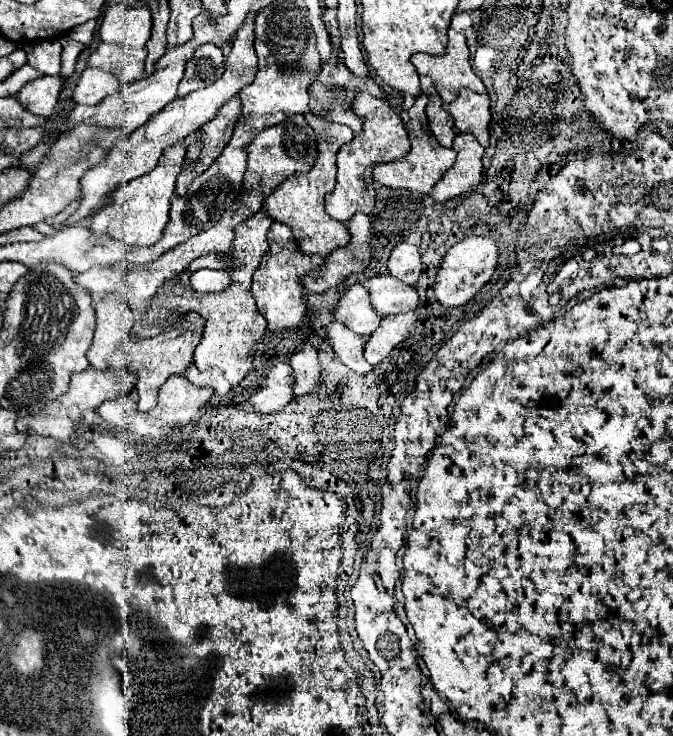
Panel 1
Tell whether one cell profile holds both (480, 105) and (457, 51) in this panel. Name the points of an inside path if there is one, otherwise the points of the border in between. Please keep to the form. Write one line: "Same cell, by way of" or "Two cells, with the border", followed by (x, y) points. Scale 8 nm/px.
Two cells, with the border (446, 105), (451, 104), (464, 88), (469, 88), (469, 91), (477, 92), (478, 94), (487, 93)

